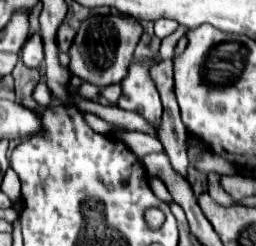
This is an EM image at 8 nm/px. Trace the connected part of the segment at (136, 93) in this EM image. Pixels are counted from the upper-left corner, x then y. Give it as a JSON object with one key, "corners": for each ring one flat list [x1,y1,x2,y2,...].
{"corners":[[132,57,128,75,122,81,122,95,118,99,118,107,126,111,136,111,144,119,152,121,158,127,162,115,160,95,150,77,150,67,156,65,156,59,136,59]]}

